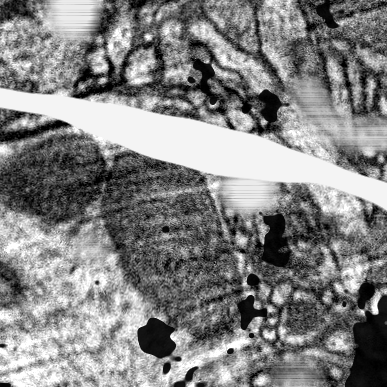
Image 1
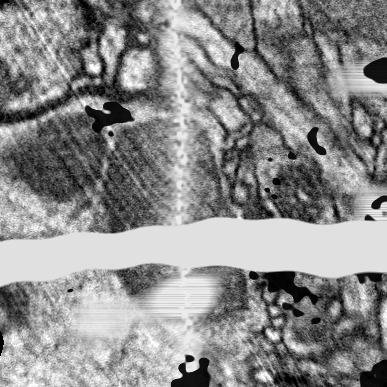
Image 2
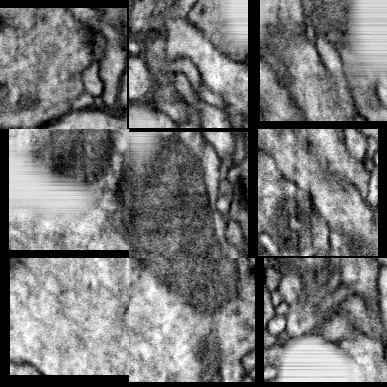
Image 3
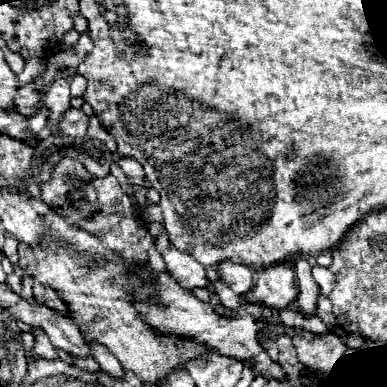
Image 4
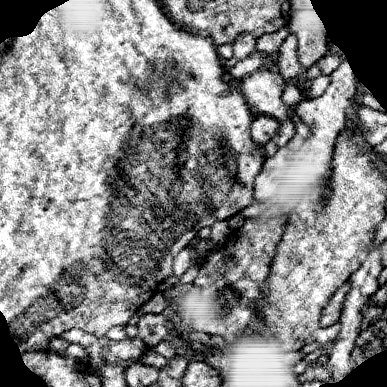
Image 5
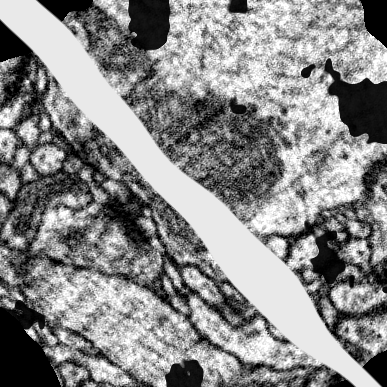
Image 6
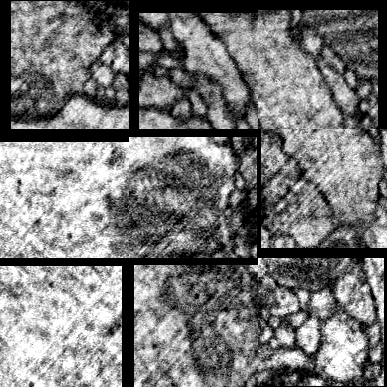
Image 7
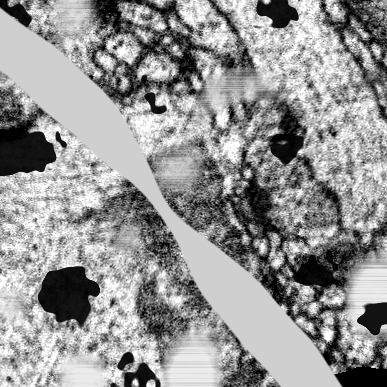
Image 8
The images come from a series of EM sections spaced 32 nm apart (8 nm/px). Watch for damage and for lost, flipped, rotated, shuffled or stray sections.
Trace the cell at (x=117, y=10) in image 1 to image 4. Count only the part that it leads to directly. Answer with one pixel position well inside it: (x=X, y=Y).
(x=308, y=292)

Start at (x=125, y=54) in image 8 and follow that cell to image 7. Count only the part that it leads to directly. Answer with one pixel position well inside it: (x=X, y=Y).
(x=122, y=60)

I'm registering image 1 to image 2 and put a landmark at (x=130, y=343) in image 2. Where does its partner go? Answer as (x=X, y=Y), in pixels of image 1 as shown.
(x=120, y=331)

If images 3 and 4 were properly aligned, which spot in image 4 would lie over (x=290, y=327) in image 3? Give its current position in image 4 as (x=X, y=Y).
(x=64, y=88)

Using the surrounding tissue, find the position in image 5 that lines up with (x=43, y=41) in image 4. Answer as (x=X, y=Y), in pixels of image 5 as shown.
(x=83, y=377)

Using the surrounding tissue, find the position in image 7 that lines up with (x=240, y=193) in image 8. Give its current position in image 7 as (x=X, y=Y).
(x=232, y=207)

